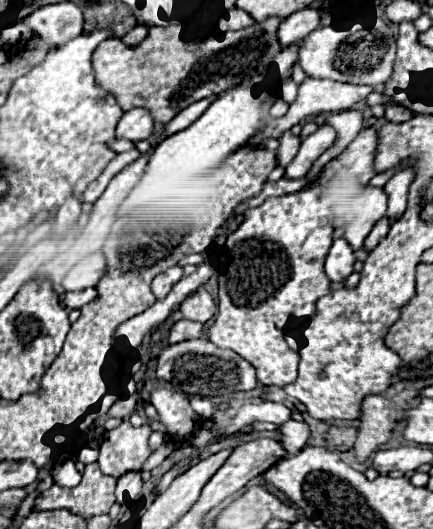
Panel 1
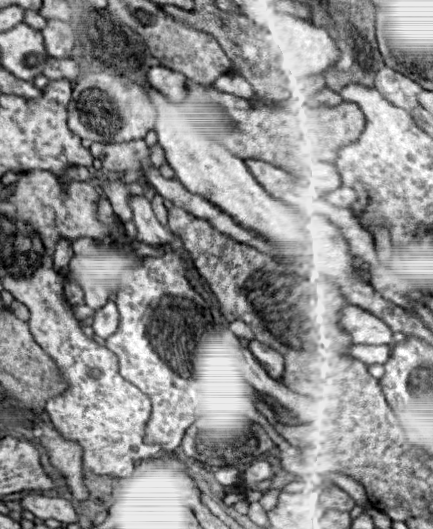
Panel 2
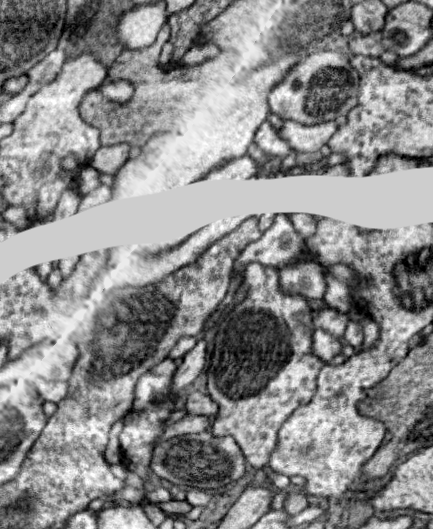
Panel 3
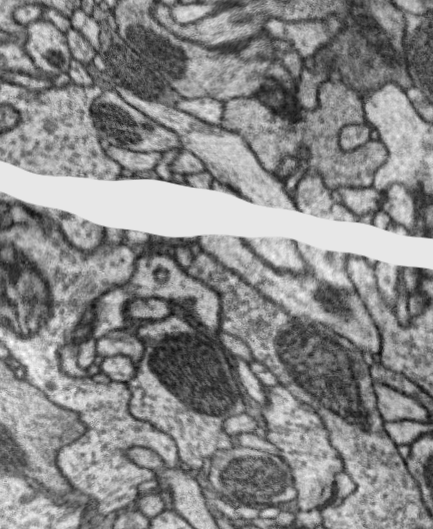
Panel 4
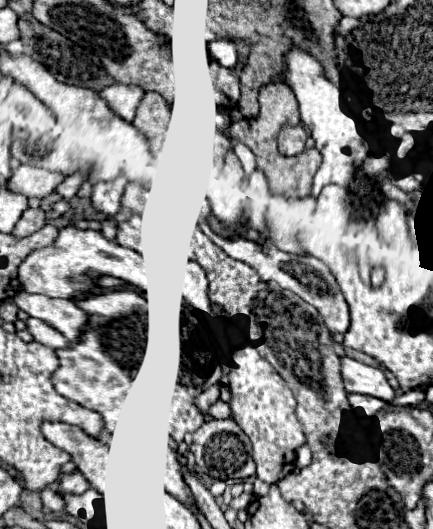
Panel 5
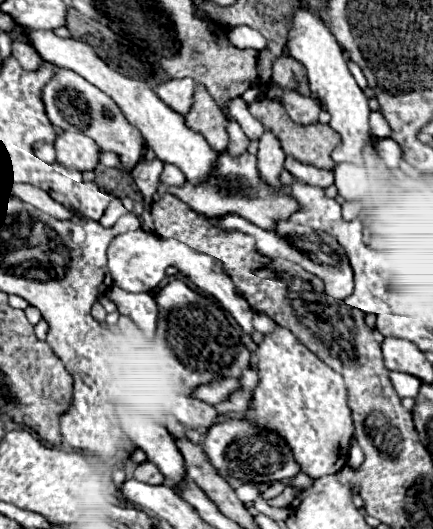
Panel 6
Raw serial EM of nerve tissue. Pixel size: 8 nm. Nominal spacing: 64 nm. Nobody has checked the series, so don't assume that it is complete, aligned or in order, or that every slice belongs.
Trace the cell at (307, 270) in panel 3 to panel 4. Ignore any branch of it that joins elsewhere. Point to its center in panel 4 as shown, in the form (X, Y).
(142, 309)

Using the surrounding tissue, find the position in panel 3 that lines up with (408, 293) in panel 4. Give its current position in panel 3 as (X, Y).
(44, 217)

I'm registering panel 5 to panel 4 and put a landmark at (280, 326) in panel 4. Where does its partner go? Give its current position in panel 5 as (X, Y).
(251, 286)

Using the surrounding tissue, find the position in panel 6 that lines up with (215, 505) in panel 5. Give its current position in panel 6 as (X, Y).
(244, 504)

